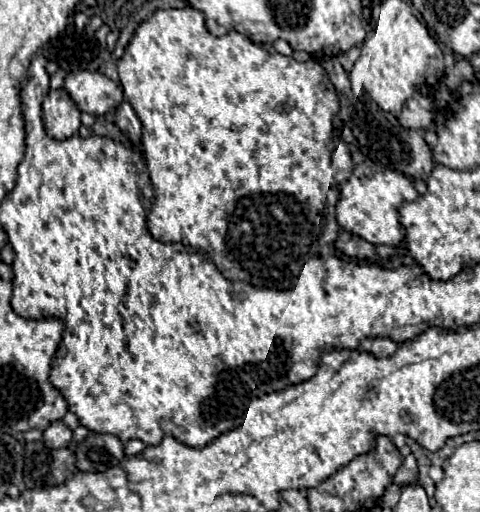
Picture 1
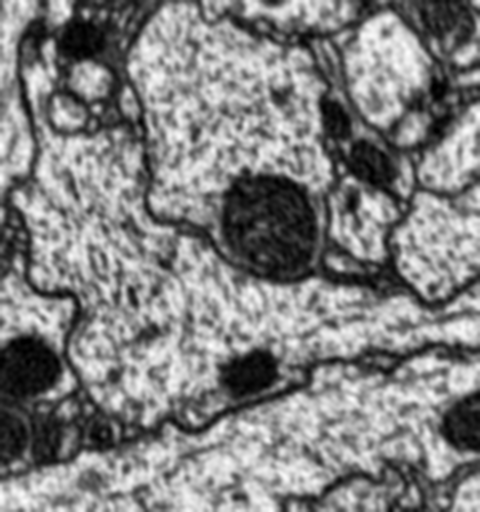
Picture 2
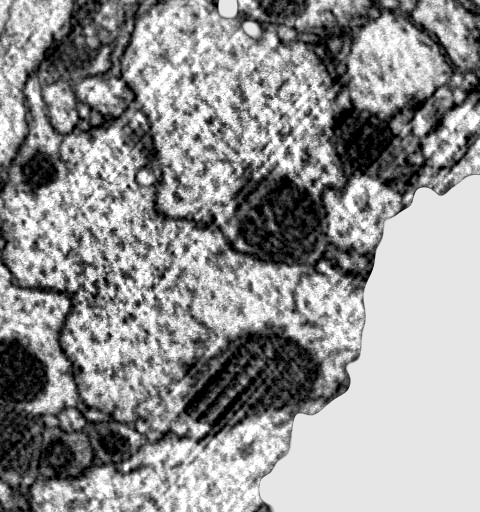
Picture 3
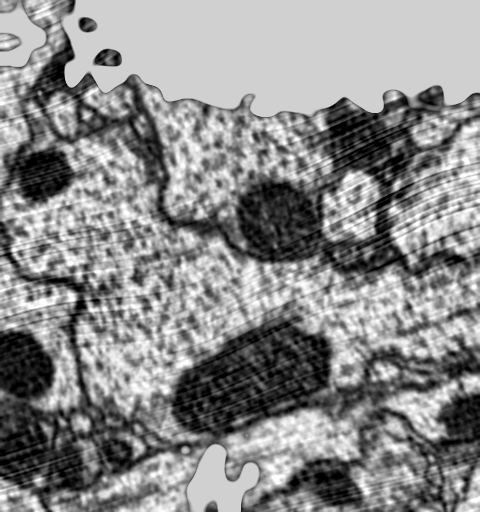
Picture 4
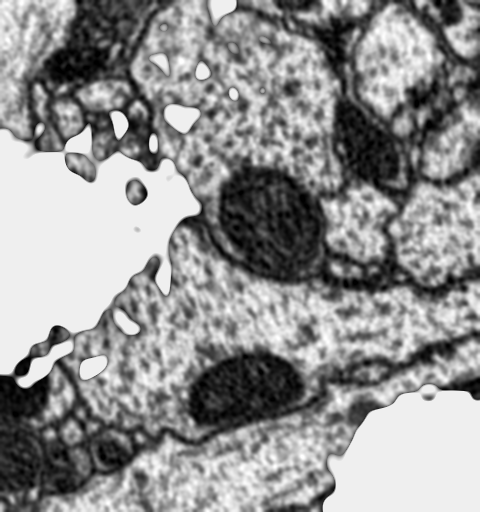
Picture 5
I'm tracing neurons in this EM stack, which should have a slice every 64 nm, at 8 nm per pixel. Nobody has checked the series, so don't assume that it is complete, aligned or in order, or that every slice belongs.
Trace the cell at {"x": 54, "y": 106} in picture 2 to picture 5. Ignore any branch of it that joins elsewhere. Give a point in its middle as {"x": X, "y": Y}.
{"x": 69, "y": 119}

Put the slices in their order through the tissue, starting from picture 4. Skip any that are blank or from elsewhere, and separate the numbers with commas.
4, 3, 5, 1, 2

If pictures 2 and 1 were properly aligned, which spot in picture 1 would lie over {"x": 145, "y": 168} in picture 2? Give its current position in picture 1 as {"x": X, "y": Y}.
{"x": 145, "y": 189}

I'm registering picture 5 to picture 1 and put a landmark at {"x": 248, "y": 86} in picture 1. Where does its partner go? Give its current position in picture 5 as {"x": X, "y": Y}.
{"x": 258, "y": 65}

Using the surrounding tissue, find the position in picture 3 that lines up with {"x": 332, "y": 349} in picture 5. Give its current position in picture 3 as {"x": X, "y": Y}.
{"x": 338, "y": 335}

